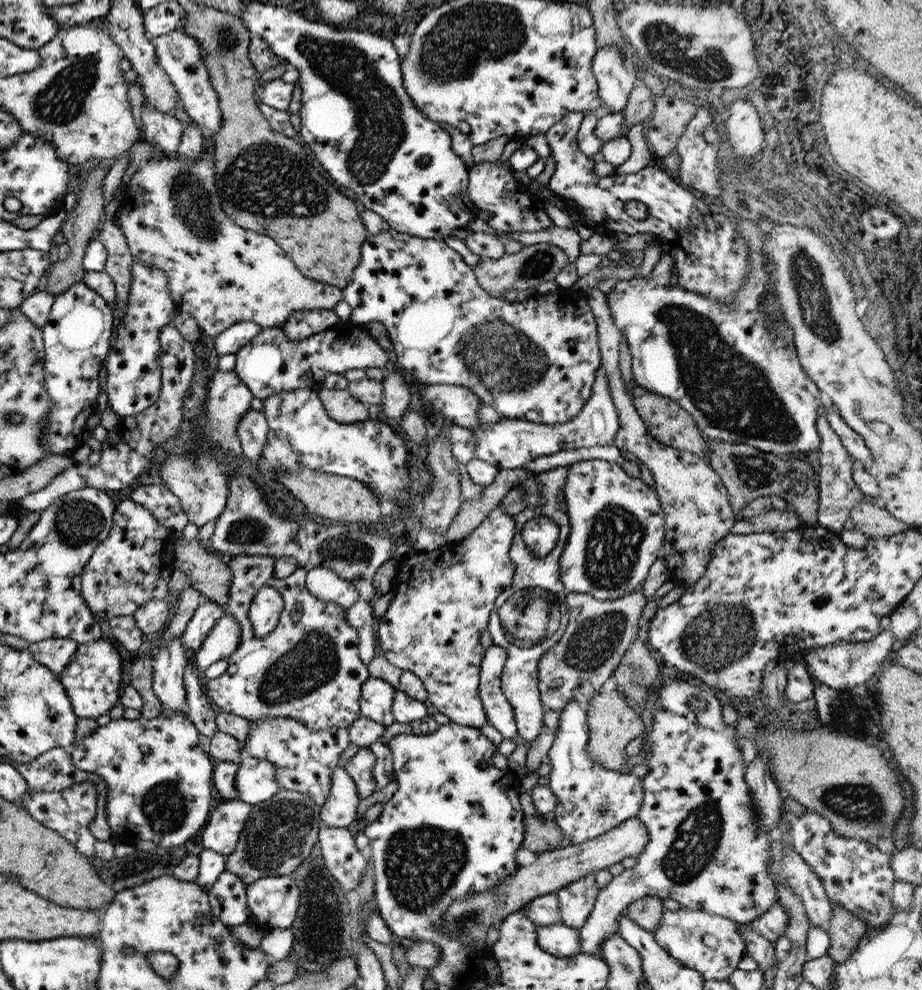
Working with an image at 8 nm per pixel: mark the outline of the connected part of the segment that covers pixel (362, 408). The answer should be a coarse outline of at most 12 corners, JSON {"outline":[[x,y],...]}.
{"outline":[[317,388],[327,416],[363,422],[369,409],[343,389]]}

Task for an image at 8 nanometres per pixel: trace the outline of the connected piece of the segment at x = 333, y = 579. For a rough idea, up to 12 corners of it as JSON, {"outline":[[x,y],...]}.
{"outline":[[323,565],[306,571],[304,586],[321,601],[349,608],[355,585]]}

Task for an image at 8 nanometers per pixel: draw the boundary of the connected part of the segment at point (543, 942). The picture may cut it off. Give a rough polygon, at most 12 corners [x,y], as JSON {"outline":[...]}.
{"outline":[[555,923],[535,929],[537,944],[553,956],[579,953],[578,932]]}

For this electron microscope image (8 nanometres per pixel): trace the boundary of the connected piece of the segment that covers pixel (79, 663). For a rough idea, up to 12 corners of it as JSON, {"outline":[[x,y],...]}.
{"outline":[[107,639],[78,644],[58,679],[77,718],[118,702],[121,660]]}

